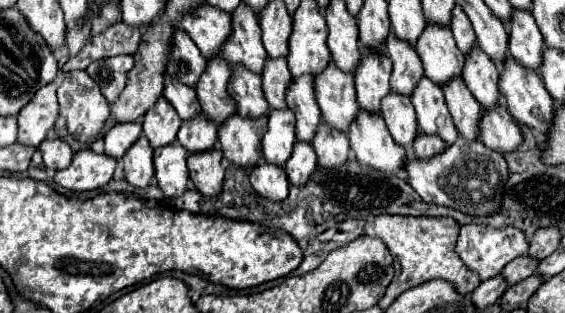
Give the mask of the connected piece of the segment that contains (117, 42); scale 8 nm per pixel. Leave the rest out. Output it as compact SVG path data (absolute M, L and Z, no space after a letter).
M123 22L111 24L107 30L91 36L89 42L83 46L83 50L77 56L67 60L67 64L63 66L61 72L85 70L91 62L101 60L101 58L109 58L109 56L119 56L119 54L131 56L133 52L137 52L137 48L141 44L143 30L145 28L129 26Z

